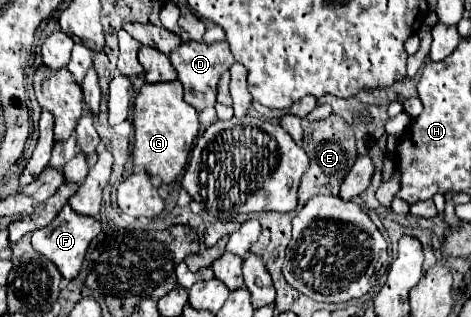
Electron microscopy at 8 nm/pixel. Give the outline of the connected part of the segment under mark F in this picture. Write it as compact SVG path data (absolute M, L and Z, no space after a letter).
M65 204L61 208L61 212L57 214L57 218L45 226L45 228L39 228L33 232L33 248L47 256L51 262L57 264L59 272L63 274L65 280L73 280L79 270L81 270L81 262L83 262L83 256L87 252L87 246L89 242L101 232L101 224L97 218L89 218L89 216L83 216L83 214L77 214L69 204Z

